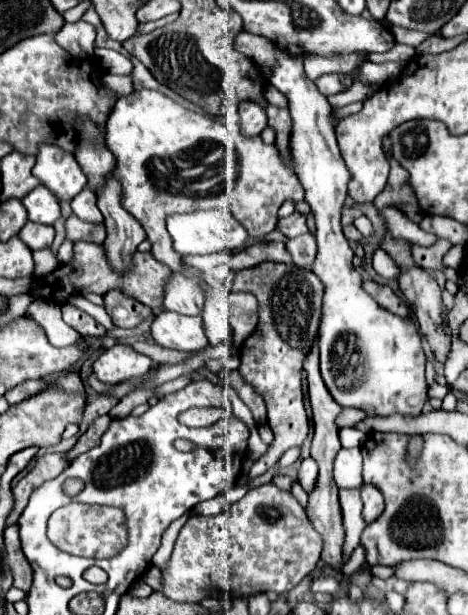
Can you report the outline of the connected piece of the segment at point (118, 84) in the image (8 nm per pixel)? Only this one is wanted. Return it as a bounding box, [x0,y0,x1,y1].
[102,73,134,97]

